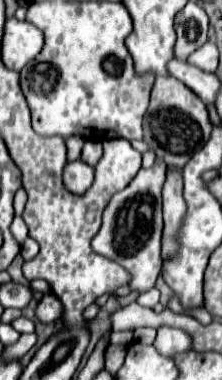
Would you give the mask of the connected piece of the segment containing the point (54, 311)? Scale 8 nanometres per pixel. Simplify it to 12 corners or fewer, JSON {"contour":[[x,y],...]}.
{"contour":[[52,293],[39,301],[36,317],[45,324],[61,317],[61,301]]}

